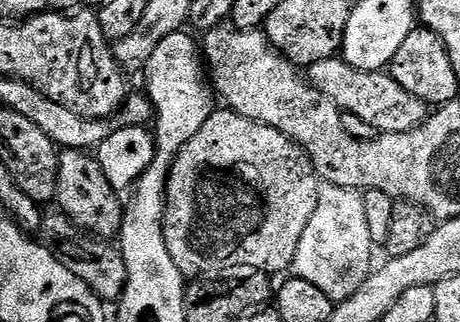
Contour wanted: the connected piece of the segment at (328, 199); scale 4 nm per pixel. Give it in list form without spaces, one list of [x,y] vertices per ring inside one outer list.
[[[327,185],[320,190],[317,209],[313,209],[313,217],[309,217],[305,233],[301,233],[301,245],[297,245],[297,257],[293,257],[289,271],[294,278],[317,285],[325,297],[339,303],[353,297],[371,274],[371,250],[362,194],[353,187]]]

